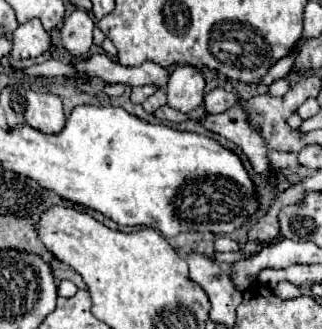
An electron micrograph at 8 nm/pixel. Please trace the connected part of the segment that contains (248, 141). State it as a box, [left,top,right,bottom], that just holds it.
[203,102,269,174]

